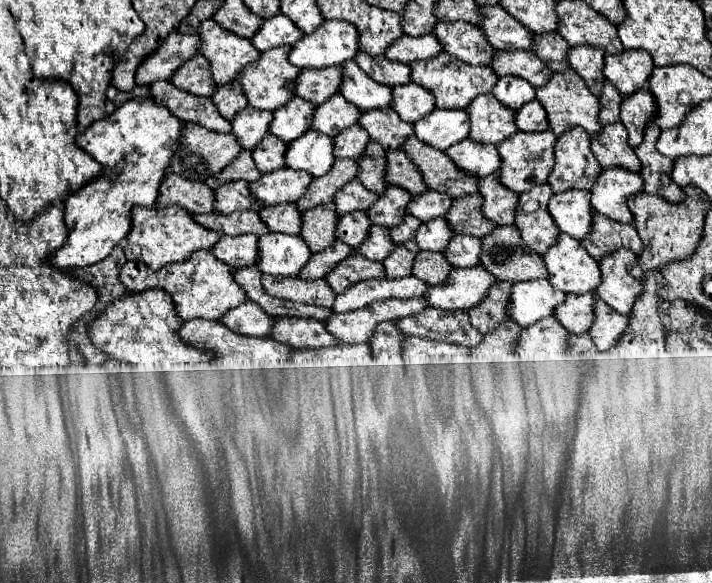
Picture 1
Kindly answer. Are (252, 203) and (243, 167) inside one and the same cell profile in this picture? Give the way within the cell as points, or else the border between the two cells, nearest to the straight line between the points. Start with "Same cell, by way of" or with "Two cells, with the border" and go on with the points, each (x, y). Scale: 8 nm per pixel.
Two cells, with the border (213, 189), (219, 188), (224, 184), (238, 180), (243, 180), (249, 183)

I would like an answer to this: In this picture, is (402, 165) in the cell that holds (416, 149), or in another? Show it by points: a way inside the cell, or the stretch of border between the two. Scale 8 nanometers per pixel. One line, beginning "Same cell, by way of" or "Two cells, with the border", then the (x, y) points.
Two cells, with the border (401, 150), (406, 152), (414, 161), (414, 164), (420, 168), (424, 182), (431, 189)

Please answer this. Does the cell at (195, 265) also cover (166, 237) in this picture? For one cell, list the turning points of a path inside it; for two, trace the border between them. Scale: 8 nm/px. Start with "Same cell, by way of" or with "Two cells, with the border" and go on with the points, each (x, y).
Two cells, with the border (127, 261), (141, 260), (152, 270), (156, 271), (166, 266), (166, 264), (183, 262), (190, 256), (193, 256), (194, 252), (212, 251)

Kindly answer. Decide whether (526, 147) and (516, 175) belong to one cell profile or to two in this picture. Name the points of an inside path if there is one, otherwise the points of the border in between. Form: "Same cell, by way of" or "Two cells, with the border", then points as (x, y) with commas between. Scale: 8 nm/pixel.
Same cell, by way of (506, 170), (515, 176)

